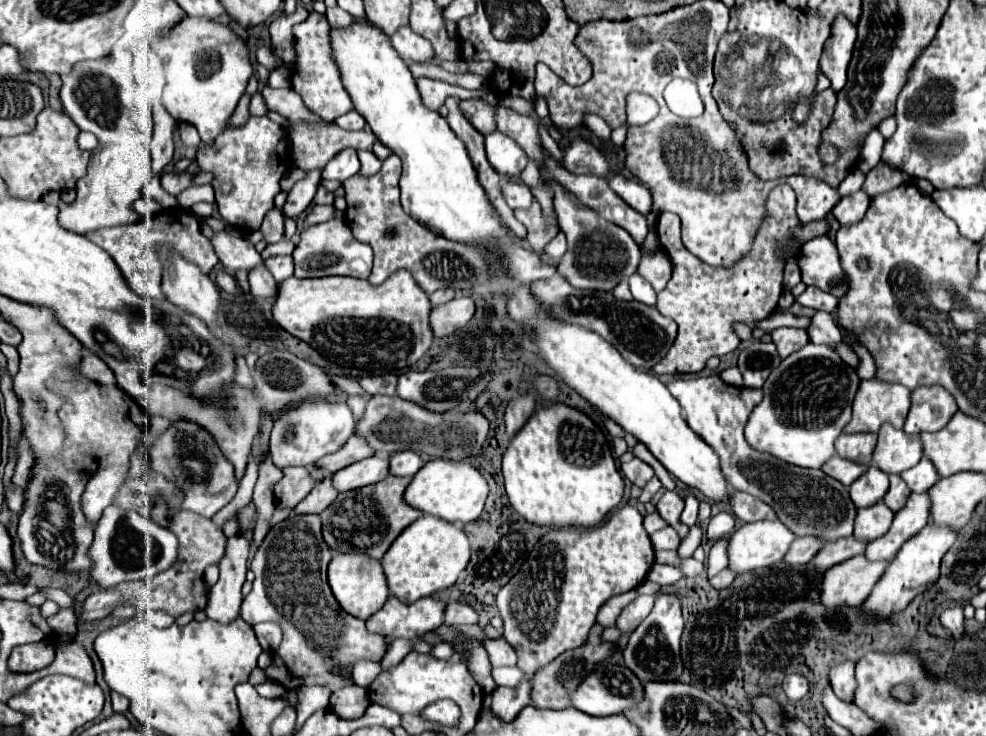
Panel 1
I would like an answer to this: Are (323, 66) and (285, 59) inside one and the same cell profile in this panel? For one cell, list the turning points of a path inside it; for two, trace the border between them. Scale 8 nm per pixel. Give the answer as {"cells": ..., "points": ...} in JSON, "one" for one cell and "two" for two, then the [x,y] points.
{"cells":"two","points":[[289,69],[292,67],[292,64],[294,64],[295,60],[292,28],[296,24],[299,24],[300,22],[306,20],[309,13]]}

